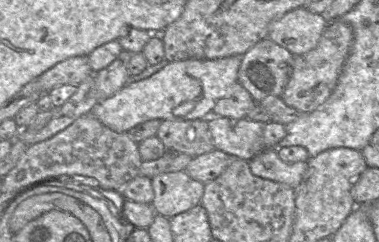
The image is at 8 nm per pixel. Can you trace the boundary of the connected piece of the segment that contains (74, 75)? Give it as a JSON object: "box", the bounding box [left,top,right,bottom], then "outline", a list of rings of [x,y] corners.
{"box":[37,56,92,93],"outline":[[[73,56],[54,65],[37,80],[43,90],[49,93],[63,85],[79,85],[92,75],[87,56]]]}

